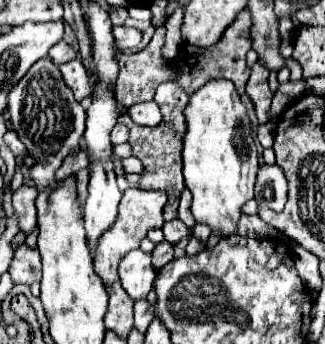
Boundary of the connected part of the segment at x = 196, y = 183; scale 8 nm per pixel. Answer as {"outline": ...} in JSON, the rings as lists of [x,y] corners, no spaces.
{"outline":[[[210,79],[196,93],[190,95],[188,105],[184,107],[186,117],[186,135],[184,135],[184,179],[186,187],[194,195],[192,213],[196,223],[208,225],[212,231],[222,231],[224,237],[232,235],[240,219],[242,205],[254,197],[254,181],[258,171],[256,143],[252,135],[252,121],[246,115],[246,107],[230,79]]]}

